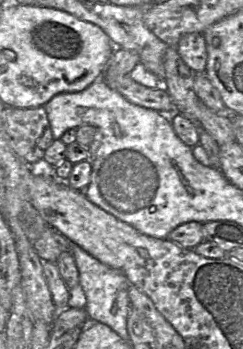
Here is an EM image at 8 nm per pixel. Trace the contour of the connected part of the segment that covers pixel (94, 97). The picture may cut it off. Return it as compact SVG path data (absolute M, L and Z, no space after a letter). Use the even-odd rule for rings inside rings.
M100 77L94 80L88 87L77 92L62 92L53 96L45 105L44 108L47 112L48 120L52 130L53 138L60 139L61 136L70 128L77 128L82 124L93 125L101 132L101 144L98 150L105 147L103 129L106 129L106 125L112 128L112 112L115 115L125 115L132 112L143 111L143 109L155 112L154 109L146 108L140 105L133 105L123 97L118 91L114 90ZM140 107L142 109L139 109Z

